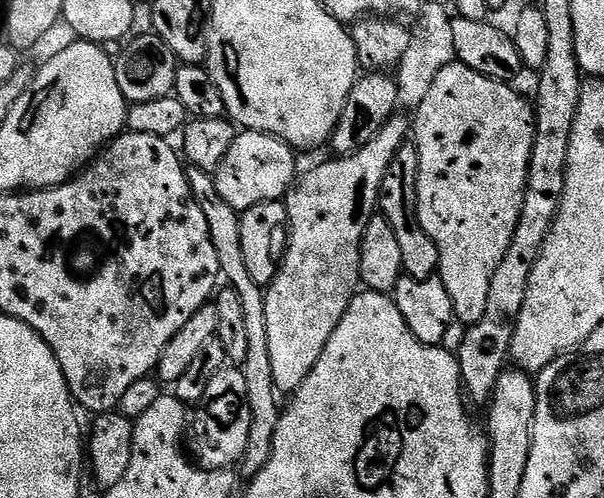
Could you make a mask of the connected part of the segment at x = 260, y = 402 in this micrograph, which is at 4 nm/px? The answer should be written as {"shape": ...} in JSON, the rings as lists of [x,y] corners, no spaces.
{"shape":[[[190,166],[186,171],[188,184],[192,188],[192,196],[196,196],[196,204],[200,204],[200,212],[204,212],[204,220],[208,220],[208,232],[212,240],[212,248],[216,248],[216,260],[218,268],[223,279],[230,281],[232,289],[238,293],[238,302],[242,305],[242,315],[240,321],[244,328],[244,333],[248,335],[248,356],[242,363],[240,369],[244,376],[244,384],[248,384],[248,396],[246,402],[250,405],[252,412],[252,428],[248,432],[248,448],[244,452],[240,463],[240,474],[243,479],[249,480],[255,478],[262,471],[264,464],[268,464],[268,456],[272,456],[272,440],[276,436],[276,424],[280,413],[280,402],[278,406],[279,391],[274,388],[272,380],[272,355],[268,353],[268,316],[266,315],[266,295],[263,287],[252,280],[251,274],[248,273],[248,267],[244,264],[244,252],[240,248],[240,224],[242,219],[239,211],[232,208],[232,204],[220,197],[220,191],[216,189],[213,173],[209,170],[201,170],[195,166]]]}

